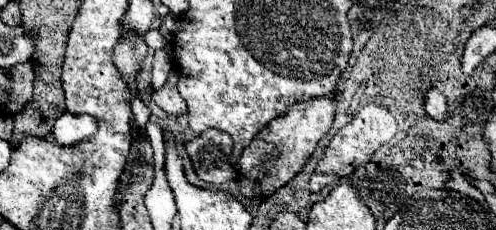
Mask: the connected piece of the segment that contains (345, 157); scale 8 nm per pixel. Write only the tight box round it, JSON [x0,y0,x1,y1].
[311,105,397,193]

